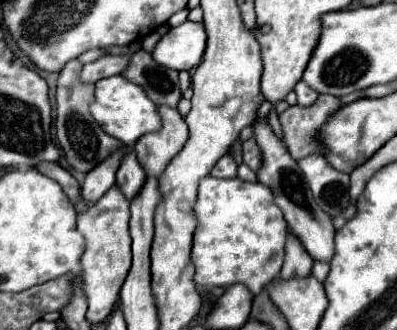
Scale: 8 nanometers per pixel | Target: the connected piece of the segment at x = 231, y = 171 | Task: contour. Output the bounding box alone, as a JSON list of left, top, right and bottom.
[210,154,236,178]

